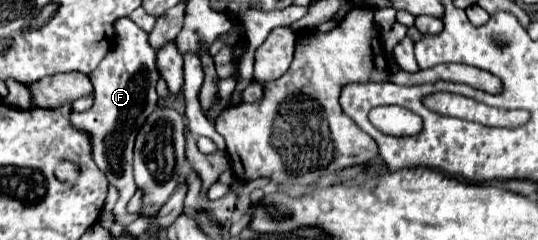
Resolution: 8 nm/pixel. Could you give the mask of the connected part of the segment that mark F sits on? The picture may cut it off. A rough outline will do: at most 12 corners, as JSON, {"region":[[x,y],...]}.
{"region":[[129,18],[95,68],[95,102],[71,112],[119,190],[127,222],[133,142],[157,108],[155,50]]}

